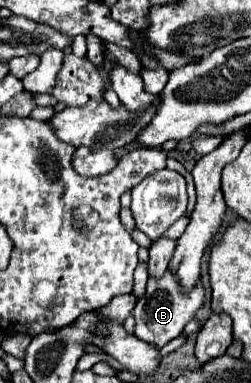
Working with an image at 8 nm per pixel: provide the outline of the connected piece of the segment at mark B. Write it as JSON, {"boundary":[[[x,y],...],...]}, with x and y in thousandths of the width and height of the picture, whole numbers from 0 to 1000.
{"boundary":[[[661,710],[637,731],[590,731],[574,778],[558,778],[526,809],[526,820],[542,830],[534,877],[550,877],[558,888],[582,888],[590,898],[645,909],[661,893],[717,877],[733,851],[773,830],[781,809],[805,799],[805,783],[813,783],[813,752],[797,736],[757,768],[725,768],[693,715],[677,715],[677,710]]]}

